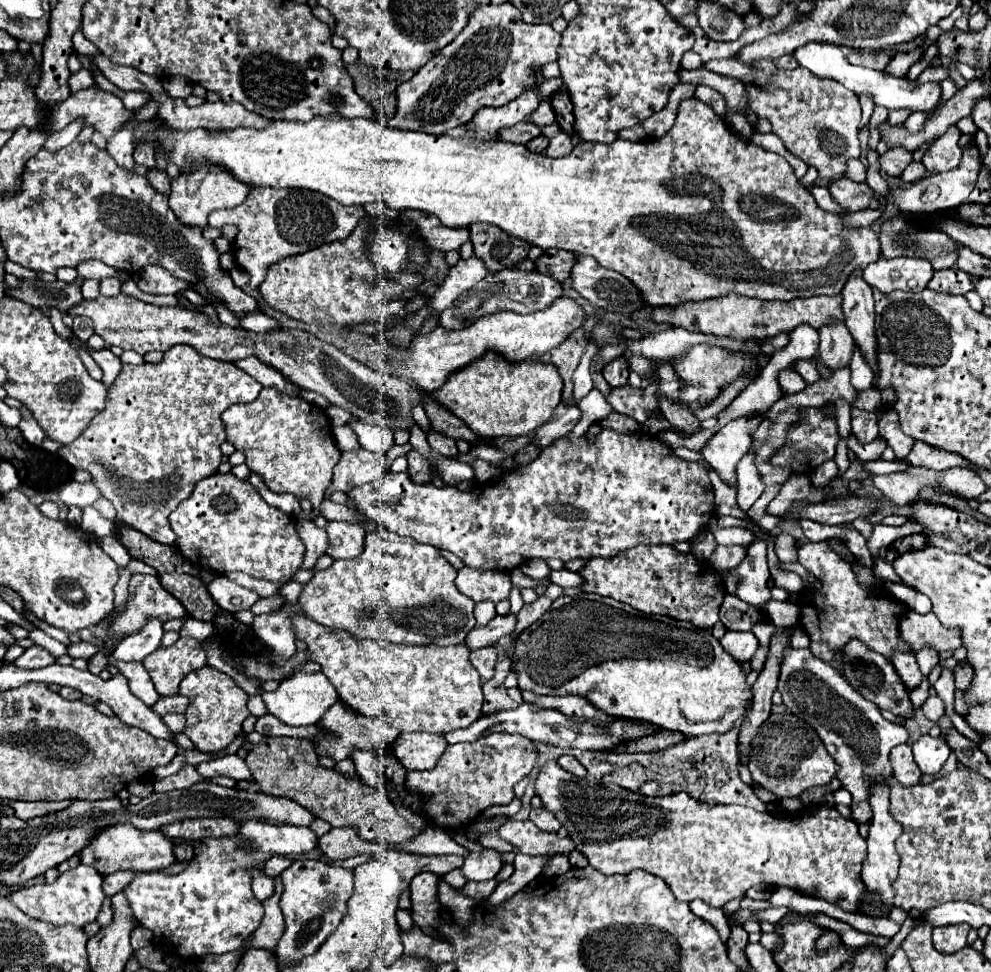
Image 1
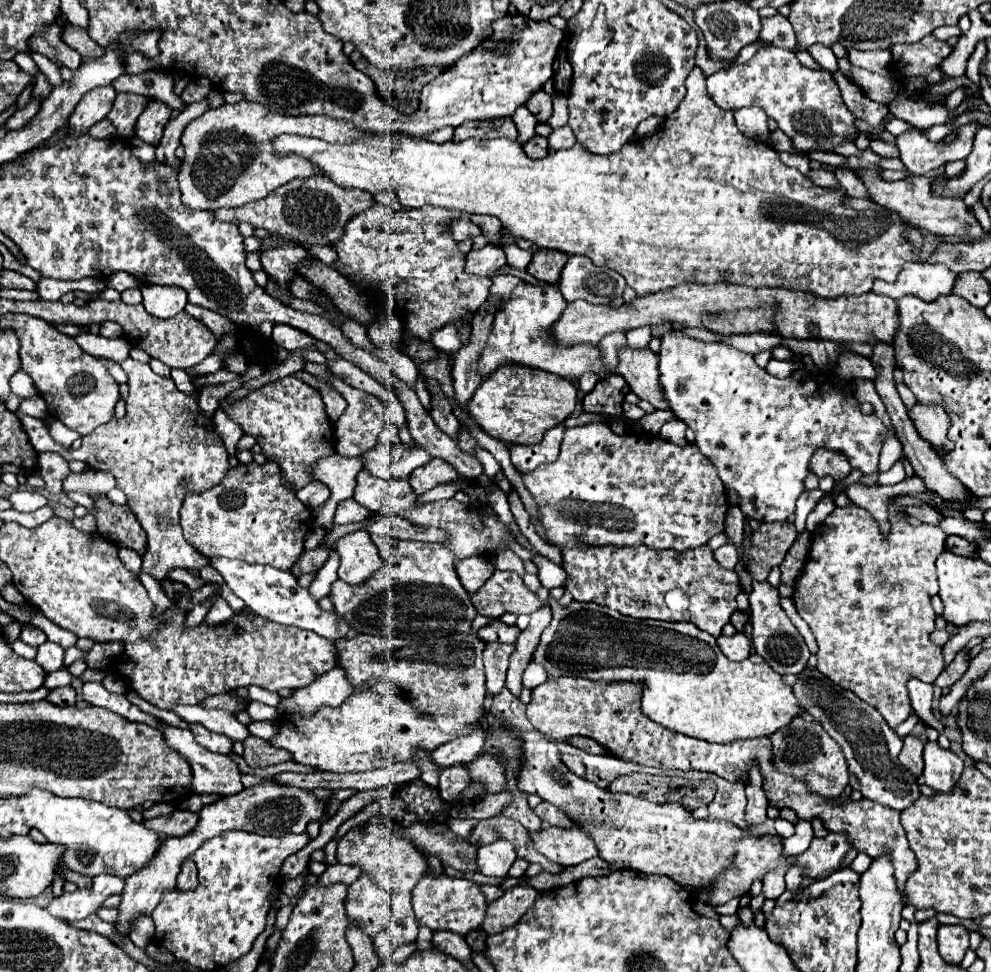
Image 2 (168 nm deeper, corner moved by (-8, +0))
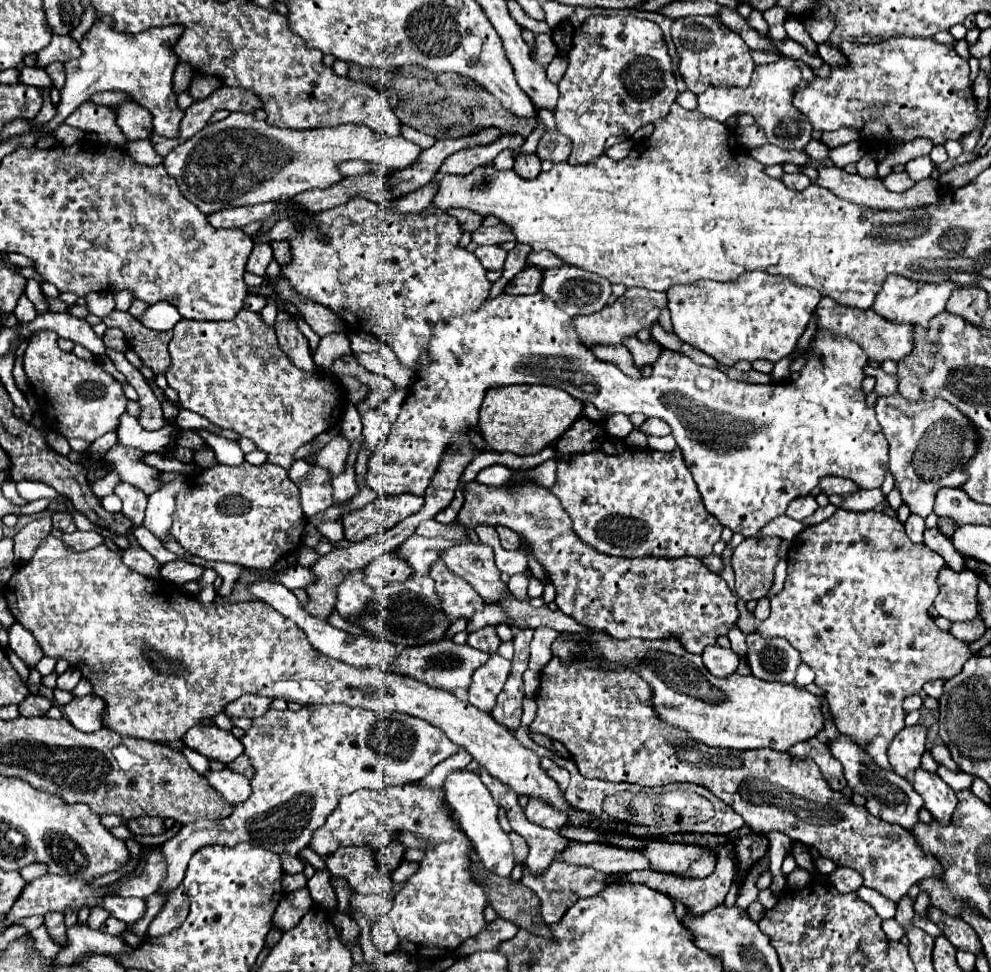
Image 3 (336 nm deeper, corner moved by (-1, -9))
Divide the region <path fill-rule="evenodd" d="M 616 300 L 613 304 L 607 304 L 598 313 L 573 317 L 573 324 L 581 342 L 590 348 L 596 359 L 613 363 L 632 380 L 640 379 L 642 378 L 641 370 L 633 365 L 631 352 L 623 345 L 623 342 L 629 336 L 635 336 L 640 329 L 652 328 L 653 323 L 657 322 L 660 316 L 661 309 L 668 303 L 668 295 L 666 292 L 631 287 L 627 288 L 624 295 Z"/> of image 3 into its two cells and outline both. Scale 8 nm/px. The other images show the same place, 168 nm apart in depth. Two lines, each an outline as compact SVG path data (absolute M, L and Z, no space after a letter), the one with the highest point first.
M631 287L627 288L624 295L616 299L615 303L606 305L598 313L589 315L579 315L573 317L573 324L581 342L587 348L592 345L603 344L623 344L629 336L635 336L640 329L652 328L657 322L660 311L668 303L666 292L650 291L650 289Z
M599 343L592 345L590 351L593 352L596 359L613 363L613 365L619 367L626 377L630 377L632 380L642 378L641 370L633 365L631 352L625 345Z

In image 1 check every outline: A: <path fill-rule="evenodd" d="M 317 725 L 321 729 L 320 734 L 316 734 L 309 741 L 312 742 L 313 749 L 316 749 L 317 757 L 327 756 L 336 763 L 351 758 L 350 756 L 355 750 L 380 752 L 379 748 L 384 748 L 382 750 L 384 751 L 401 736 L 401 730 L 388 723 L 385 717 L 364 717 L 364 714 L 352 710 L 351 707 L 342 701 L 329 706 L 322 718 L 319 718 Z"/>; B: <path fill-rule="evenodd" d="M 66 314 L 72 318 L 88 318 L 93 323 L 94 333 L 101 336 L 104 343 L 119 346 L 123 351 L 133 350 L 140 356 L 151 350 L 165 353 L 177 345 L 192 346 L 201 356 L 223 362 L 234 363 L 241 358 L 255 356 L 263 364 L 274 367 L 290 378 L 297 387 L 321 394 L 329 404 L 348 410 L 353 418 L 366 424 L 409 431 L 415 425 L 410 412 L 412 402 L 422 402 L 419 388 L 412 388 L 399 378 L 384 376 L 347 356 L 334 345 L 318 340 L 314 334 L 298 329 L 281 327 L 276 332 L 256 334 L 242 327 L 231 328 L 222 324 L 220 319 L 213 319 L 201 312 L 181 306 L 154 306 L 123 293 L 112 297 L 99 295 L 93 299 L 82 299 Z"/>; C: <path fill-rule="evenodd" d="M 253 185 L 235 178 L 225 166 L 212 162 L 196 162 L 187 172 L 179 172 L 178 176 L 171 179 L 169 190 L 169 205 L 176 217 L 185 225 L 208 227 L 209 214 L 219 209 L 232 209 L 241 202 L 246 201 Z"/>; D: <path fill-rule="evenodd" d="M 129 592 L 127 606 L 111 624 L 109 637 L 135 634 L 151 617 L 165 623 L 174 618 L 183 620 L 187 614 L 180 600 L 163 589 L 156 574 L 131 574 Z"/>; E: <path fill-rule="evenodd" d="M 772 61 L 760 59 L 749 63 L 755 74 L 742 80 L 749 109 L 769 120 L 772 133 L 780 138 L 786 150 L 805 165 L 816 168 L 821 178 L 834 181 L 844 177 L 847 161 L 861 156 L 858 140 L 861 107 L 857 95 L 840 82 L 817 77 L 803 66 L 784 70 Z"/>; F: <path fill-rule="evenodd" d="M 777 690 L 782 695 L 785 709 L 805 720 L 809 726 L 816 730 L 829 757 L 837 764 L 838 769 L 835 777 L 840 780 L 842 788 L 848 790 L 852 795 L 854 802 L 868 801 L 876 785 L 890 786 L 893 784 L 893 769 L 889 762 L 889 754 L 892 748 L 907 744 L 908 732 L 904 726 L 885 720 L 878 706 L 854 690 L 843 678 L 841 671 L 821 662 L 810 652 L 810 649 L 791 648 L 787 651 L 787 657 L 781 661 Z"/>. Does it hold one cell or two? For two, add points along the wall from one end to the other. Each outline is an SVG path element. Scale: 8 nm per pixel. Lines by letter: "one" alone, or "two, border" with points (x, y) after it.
A: one
B: one
C: one
D: one
E: one
F: one

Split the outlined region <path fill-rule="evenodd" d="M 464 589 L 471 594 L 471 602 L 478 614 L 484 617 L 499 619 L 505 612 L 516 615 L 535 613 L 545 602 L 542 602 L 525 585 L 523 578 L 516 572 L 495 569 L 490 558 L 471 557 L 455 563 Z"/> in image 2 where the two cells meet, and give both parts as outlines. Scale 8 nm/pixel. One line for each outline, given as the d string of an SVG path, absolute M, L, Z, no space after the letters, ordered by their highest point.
M471 557L455 563L462 586L471 595L494 573L495 566L490 558Z
M494 569L488 580L471 595L471 602L478 614L497 619L505 612L529 615L545 603L524 585L519 574L500 569Z

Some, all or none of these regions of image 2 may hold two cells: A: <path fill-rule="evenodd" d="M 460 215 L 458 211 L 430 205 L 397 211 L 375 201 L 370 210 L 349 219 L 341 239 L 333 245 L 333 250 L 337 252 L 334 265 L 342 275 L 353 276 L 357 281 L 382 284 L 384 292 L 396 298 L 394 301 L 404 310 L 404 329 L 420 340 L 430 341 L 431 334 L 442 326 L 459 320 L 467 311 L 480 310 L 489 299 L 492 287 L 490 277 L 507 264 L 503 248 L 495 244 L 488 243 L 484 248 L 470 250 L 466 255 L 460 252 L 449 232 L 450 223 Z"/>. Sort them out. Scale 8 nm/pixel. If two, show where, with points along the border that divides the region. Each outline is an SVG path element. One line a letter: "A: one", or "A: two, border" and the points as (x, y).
A: two, border (465, 255), (464, 270), (466, 272), (489, 277)

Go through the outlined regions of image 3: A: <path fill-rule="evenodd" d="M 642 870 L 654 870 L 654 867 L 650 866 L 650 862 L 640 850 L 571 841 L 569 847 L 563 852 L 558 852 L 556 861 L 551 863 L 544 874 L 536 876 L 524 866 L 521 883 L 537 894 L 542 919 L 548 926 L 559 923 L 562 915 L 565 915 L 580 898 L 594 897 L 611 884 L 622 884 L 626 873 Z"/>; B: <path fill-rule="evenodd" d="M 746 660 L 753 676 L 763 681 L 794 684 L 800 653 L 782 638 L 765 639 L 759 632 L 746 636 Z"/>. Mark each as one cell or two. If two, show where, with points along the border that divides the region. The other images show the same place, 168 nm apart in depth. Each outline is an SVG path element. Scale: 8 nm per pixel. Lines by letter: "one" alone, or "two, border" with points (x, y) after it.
A: two, border (556, 860), (590, 866), (593, 869), (606, 873), (619, 871), (625, 873)
B: one

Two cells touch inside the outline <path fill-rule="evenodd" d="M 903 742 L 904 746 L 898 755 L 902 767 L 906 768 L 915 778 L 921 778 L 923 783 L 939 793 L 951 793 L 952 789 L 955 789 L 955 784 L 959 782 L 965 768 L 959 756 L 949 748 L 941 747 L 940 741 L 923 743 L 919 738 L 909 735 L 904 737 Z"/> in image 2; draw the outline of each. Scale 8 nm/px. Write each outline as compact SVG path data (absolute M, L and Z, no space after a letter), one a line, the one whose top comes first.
M912 735L905 736L903 742L904 746L898 755L900 764L915 778L922 778L924 743L920 741L919 738Z
M927 741L923 749L923 775L921 781L939 793L951 793L964 771L964 762L949 748L941 747L940 741Z

